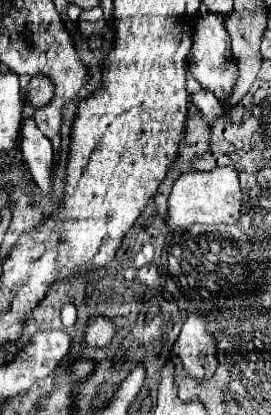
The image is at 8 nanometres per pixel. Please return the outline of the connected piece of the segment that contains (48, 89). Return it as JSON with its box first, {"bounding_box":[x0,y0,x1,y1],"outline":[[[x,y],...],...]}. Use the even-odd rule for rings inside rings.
{"bounding_box":[24,75,54,107],"outline":[[[42,75],[32,77],[28,81],[28,85],[24,87],[24,99],[34,107],[48,105],[52,95],[54,95],[54,85],[52,85],[52,81],[48,77],[42,77]]]}

